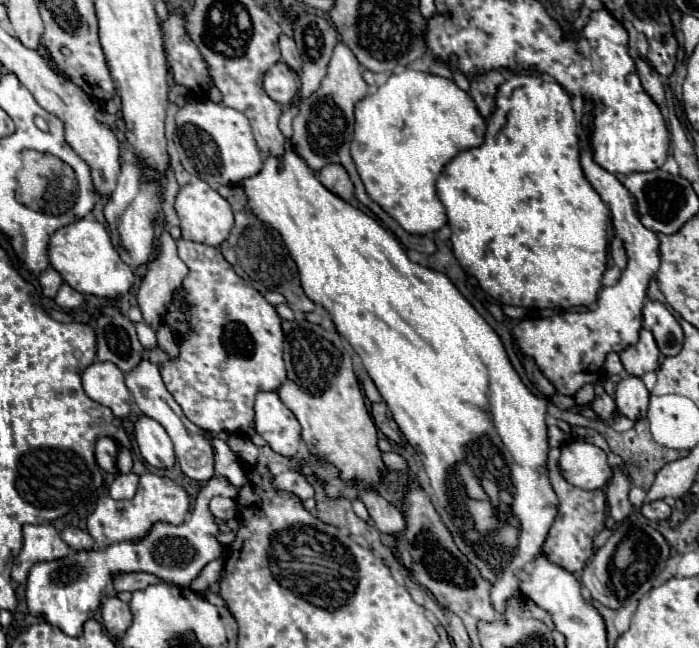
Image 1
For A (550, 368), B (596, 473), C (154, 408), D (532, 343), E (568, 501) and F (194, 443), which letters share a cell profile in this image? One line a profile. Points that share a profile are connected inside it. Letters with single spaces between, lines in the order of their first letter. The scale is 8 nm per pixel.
A D
B
C F
E

